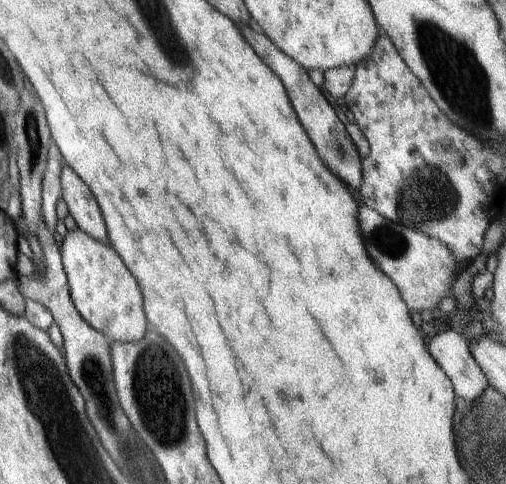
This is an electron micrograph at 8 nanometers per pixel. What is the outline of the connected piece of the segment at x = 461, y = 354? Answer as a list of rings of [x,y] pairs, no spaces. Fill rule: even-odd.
[[[439,331],[431,338],[428,350],[451,380],[456,397],[474,400],[489,385],[487,376],[470,352],[465,336],[458,331]]]

